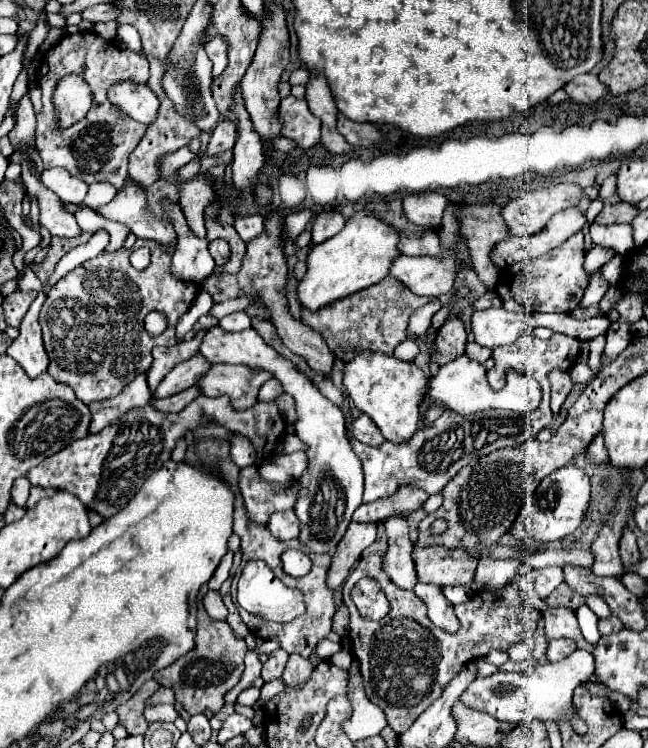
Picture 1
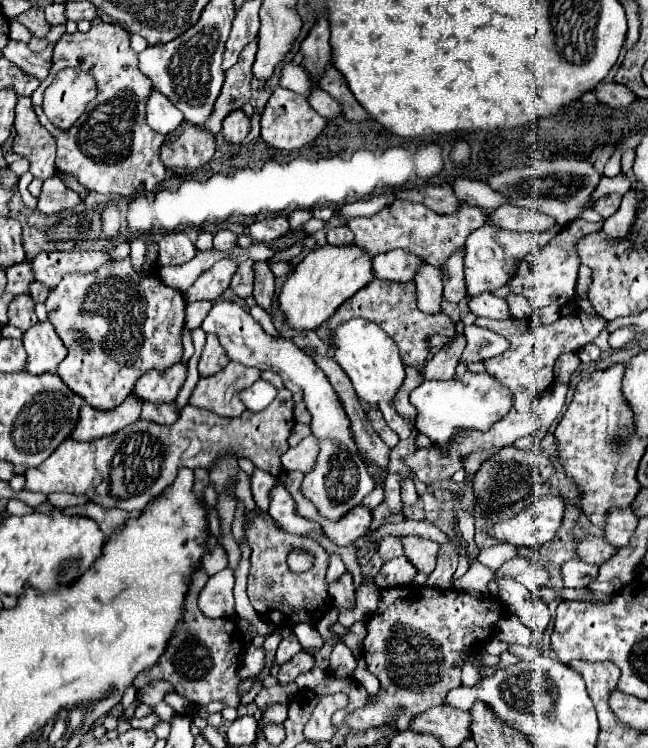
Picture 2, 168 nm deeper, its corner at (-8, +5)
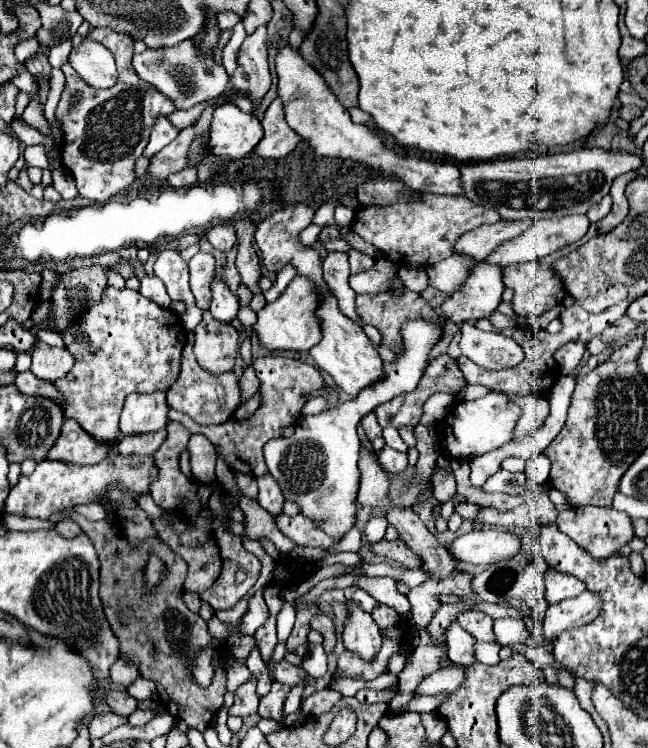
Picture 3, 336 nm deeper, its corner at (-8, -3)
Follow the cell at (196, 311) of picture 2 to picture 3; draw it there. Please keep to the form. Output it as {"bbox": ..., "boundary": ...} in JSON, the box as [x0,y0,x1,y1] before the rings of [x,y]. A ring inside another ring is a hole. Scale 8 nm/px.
{"bbox":[189,252,215,310],"boundary":[[[197,252],[189,260],[189,274],[191,274],[191,292],[197,300],[197,306],[201,310],[207,310],[211,304],[211,292],[209,292],[209,282],[213,280],[211,276],[215,274],[215,258],[213,254],[203,254]]]}

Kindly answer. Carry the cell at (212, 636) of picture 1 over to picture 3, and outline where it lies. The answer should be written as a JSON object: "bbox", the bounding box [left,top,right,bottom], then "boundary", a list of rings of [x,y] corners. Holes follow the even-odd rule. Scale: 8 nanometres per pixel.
{"bbox":[65,510,227,732],"boundary":[[[75,510],[65,512],[71,516],[73,522],[77,522],[83,528],[83,532],[91,538],[97,550],[101,562],[101,600],[105,606],[105,616],[109,618],[109,624],[121,642],[121,656],[133,660],[139,668],[139,674],[155,682],[157,694],[173,718],[179,718],[187,722],[191,728],[205,732],[205,710],[209,714],[215,714],[221,708],[227,690],[225,672],[217,666],[221,652],[215,654],[215,676],[209,688],[197,686],[185,668],[187,662],[195,658],[199,650],[211,642],[207,622],[199,614],[189,612],[181,600],[187,564],[181,560],[181,556],[175,554],[173,564],[167,568],[165,578],[159,584],[159,590],[155,590],[153,596],[141,596],[141,584],[133,582],[141,582],[143,578],[143,572],[137,572],[137,564],[143,564],[145,550],[139,548],[131,552],[127,538],[117,522],[89,522]]]}

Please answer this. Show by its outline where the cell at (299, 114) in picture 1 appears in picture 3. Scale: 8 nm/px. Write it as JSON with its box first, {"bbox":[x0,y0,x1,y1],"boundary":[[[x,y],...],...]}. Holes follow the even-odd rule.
{"bbox":[255,98,301,158],"boundary":[[[275,98],[269,104],[269,108],[265,112],[265,118],[261,120],[261,124],[265,128],[265,136],[257,144],[255,150],[263,158],[283,158],[289,152],[293,152],[293,148],[301,142],[301,138],[285,122],[283,106],[281,106],[279,98]]]}

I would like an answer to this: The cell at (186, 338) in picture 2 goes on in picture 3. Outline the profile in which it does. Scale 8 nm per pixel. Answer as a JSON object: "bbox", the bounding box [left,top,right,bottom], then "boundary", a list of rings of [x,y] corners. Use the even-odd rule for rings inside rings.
{"bbox":[167,342,239,424],"boundary":[[[186,342],[181,358],[181,374],[167,390],[167,404],[179,412],[185,412],[197,424],[223,424],[239,406],[239,380],[233,372],[211,374],[197,364],[193,344]]]}

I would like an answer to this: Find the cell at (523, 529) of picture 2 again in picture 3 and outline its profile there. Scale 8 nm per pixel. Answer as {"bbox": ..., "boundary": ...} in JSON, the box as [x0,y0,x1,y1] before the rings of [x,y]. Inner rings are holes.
{"bbox":[447,530,521,566],"boundary":[[[473,530],[469,534],[461,534],[447,546],[447,552],[455,560],[473,566],[495,564],[497,560],[515,556],[519,550],[521,540],[505,530]]]}

